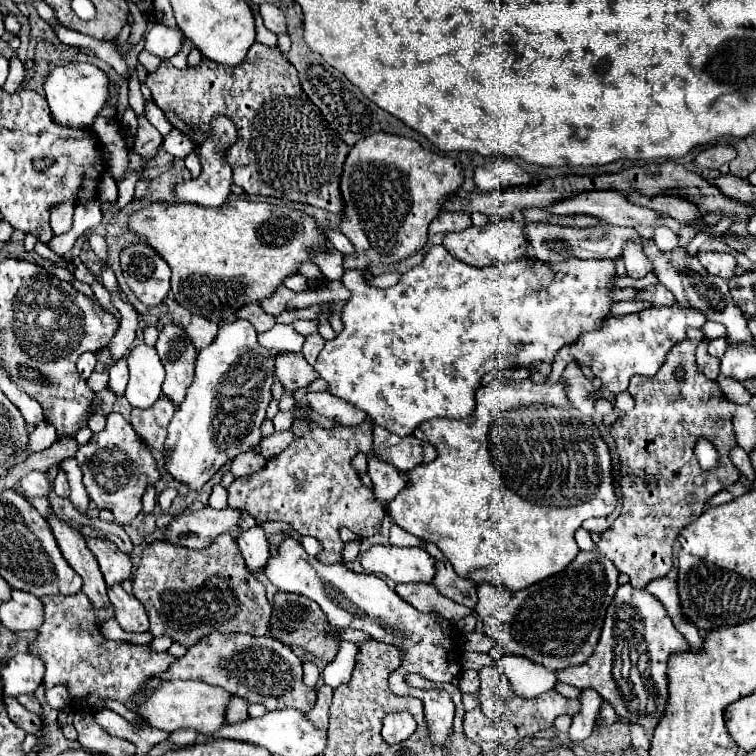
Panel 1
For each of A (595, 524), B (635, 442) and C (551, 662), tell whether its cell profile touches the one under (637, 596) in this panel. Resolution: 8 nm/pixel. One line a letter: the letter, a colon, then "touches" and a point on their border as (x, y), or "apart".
A: apart
B: touches (635, 587)
C: touches (598, 636)

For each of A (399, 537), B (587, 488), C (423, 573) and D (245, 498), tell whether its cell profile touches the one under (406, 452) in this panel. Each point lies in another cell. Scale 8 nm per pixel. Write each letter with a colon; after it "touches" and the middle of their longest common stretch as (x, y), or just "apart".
A: apart
B: touches (428, 443)
C: apart
D: touches (372, 439)

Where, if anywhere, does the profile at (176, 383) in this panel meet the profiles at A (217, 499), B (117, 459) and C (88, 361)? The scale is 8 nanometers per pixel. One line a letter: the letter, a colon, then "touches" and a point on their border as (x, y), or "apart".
A: apart
B: apart
C: apart

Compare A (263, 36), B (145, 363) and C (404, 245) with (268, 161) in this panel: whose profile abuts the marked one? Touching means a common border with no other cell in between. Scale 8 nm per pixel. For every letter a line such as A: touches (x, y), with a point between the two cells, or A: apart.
A: touches (265, 45)
B: apart
C: touches (339, 182)

